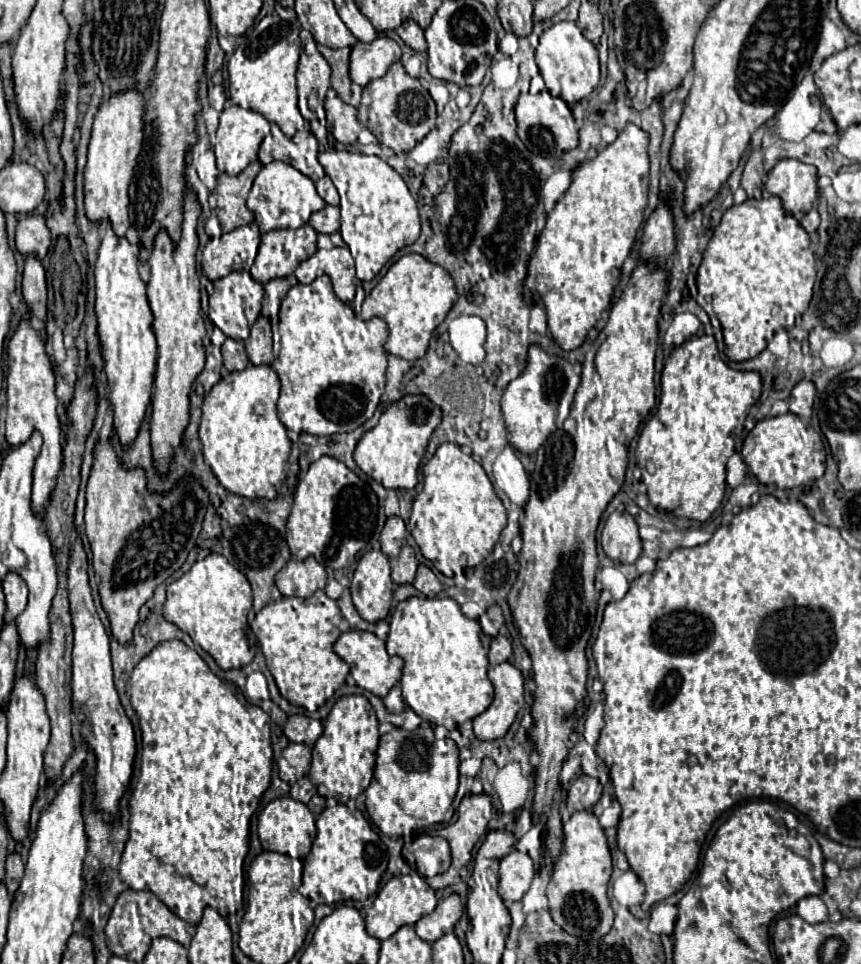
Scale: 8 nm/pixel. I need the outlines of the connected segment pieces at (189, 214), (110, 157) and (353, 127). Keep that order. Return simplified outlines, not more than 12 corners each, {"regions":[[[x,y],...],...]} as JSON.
{"regions":[[[201,204],[181,240],[159,230],[147,296],[157,336],[151,446],[167,472],[205,366],[195,264]],[[121,90],[95,114],[85,212],[129,228],[129,182],[145,96]],[[339,96],[325,100],[327,126],[335,140],[353,144],[363,126],[357,108]]]}

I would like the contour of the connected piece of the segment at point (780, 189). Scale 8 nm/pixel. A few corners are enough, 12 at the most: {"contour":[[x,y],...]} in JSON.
{"contour":[[779,160],[765,182],[801,220],[815,204],[817,168]]}

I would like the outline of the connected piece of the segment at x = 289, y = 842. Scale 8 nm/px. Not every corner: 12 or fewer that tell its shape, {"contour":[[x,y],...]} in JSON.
{"contour":[[291,796],[259,814],[263,850],[305,858],[315,818]]}

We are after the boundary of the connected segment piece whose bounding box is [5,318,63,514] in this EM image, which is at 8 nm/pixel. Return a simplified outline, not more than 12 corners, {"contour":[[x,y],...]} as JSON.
{"contour":[[31,320],[7,344],[7,442],[43,446],[33,508],[43,514],[61,462],[55,372]]}

